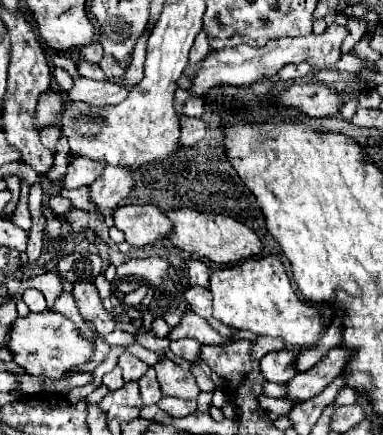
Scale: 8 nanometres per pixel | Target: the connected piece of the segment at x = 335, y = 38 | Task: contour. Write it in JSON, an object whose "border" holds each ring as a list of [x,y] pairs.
{"border":[[[336,23],[328,25],[322,35],[308,35],[308,37],[282,37],[276,41],[270,41],[268,45],[254,49],[248,45],[238,45],[238,47],[226,47],[220,51],[208,53],[208,57],[202,61],[202,69],[196,71],[194,77],[194,87],[192,93],[204,95],[208,89],[216,85],[250,85],[252,81],[260,77],[274,77],[276,69],[288,65],[288,63],[300,63],[306,61],[314,69],[334,69],[340,55],[342,55],[342,43],[348,37],[348,29],[340,27]]]}

